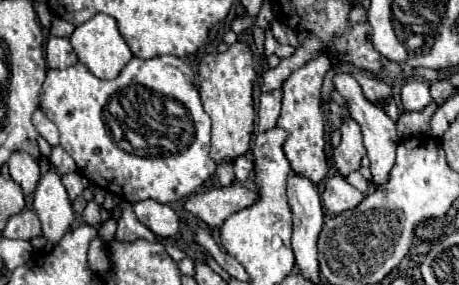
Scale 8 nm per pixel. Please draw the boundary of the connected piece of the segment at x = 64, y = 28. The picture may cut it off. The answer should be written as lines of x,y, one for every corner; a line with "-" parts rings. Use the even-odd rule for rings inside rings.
53,18
53,26
51,26
51,36
63,36
69,38
71,32
75,30
75,26
63,18

